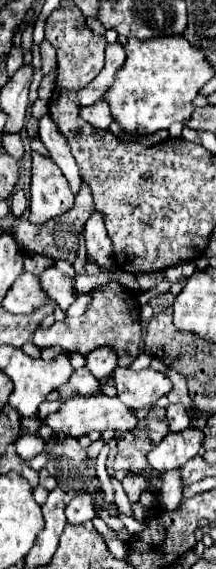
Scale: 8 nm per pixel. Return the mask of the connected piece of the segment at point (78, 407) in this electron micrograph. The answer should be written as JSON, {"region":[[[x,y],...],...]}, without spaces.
{"region":[[[91,395],[91,397],[71,397],[71,399],[65,399],[61,403],[61,409],[57,413],[51,413],[43,419],[43,423],[47,427],[53,429],[53,435],[51,439],[45,443],[45,449],[41,455],[37,455],[35,459],[27,461],[27,465],[35,471],[41,471],[49,459],[49,451],[51,447],[57,443],[57,433],[65,433],[69,437],[75,437],[79,439],[81,435],[89,433],[89,431],[99,431],[103,433],[105,429],[111,429],[111,431],[131,431],[135,425],[137,425],[137,419],[133,415],[133,411],[129,411],[129,407],[125,407],[117,397],[107,397],[107,395]]]}

